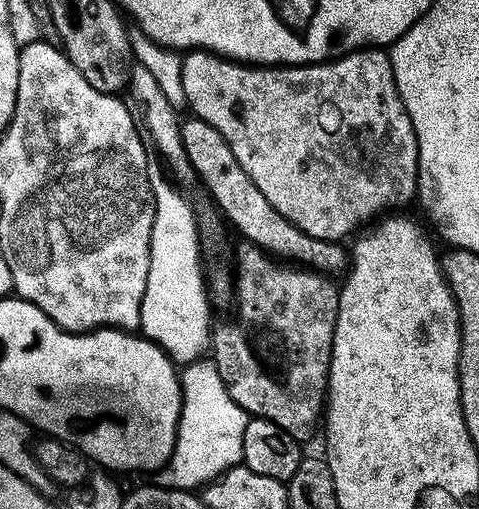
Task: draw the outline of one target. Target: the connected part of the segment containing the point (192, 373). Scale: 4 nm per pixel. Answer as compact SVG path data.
M214 361L186 363L181 370L183 407L175 430L175 447L162 467L158 485L172 490L198 491L243 460L243 437L249 417L229 396Z

